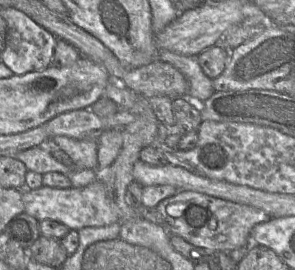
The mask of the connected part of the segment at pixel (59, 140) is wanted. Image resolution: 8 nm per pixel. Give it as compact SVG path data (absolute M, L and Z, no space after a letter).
M55 136L42 142L39 147L50 153L62 150L70 156L77 169L96 170L98 166L96 141Z

